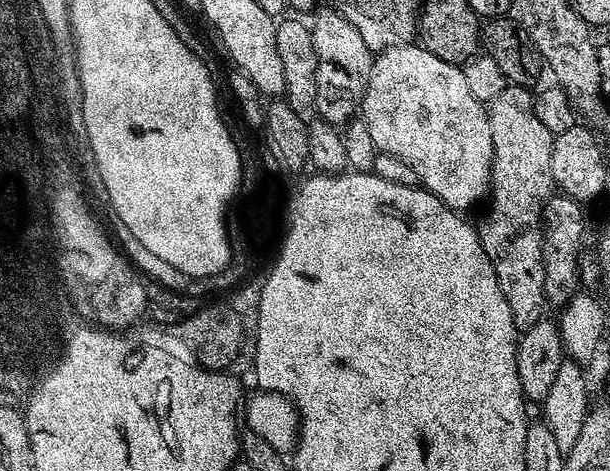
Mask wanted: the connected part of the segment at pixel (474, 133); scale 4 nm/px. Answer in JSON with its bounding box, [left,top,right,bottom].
[359,42,493,213]

